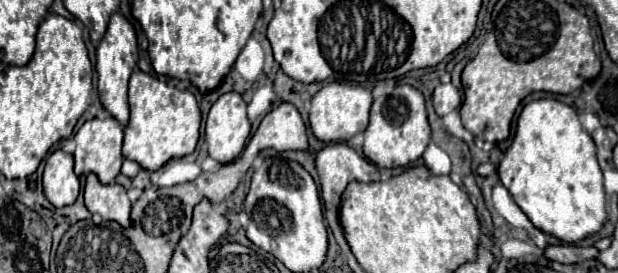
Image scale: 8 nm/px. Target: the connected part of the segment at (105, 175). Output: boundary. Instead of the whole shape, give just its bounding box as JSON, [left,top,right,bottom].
[74,116,124,184]

